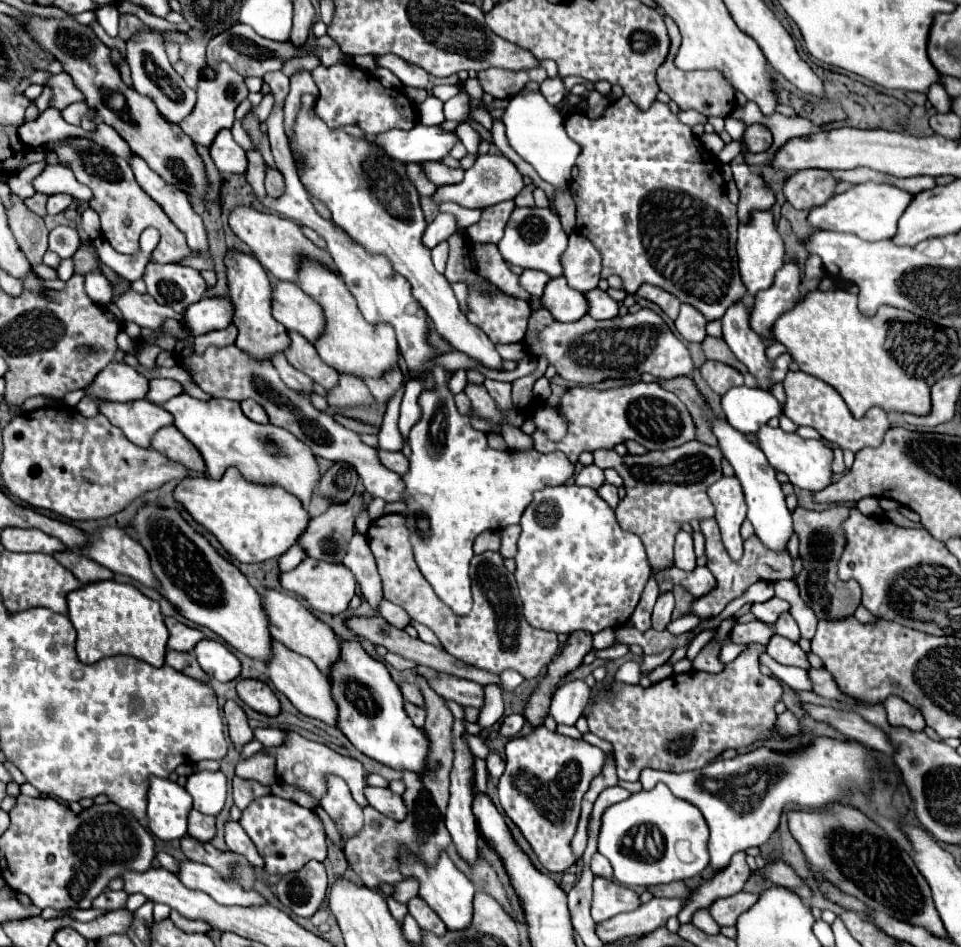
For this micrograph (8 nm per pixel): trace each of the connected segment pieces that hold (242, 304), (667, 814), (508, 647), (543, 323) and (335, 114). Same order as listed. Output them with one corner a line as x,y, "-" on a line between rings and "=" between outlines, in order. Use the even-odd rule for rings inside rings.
227,249
225,267
227,267
229,301
233,303
233,311
235,311
233,321
237,321
237,329
239,329
239,337
235,345
239,349
247,349
251,357
261,357
261,359
271,357
277,351
285,351
289,347
289,335
287,329
271,315
271,283
261,263
253,255
241,253
237,249
=
657,783
651,791
639,791
633,793
629,799
609,807
603,815
601,835
599,835
599,853
603,853
615,871
617,883
625,887
651,887
659,883
673,883
673,881
685,881
695,875
699,875
709,865
709,853
705,853
709,829
705,825
705,819
701,817
701,811
697,807
689,805
687,801
681,801
673,797
669,787
665,783
-
641,825
653,825
659,829
665,841
665,849
661,853
649,853
649,855
633,855
633,831
639,831
=
383,515
371,521
367,539
381,575
383,597
403,607
411,619
427,625
441,641
441,647
453,657
497,675
505,669
515,669
525,679
533,679
539,677
559,653
559,641
555,633
533,629
525,621
521,613
521,599
517,597
517,581
513,581
513,573
505,569
503,557
499,553
487,551
473,557
471,581
475,605
469,615
459,617
439,601
435,591
431,591
431,585
417,569
403,515
=
539,309
531,313
523,345
529,357
545,357
549,365
557,369
559,377
583,387
597,385
605,379
639,379
643,373
657,379
673,379
693,371
687,347
651,309
641,309
633,315
627,313
607,321
585,317
573,323
561,323
553,319
547,309
=
319,65
317,69
313,69
311,75
321,91
321,99
317,101
317,115
325,119
327,125
333,129
359,125
365,135
373,137
389,129
409,131
417,123
417,107
405,97
401,89
385,89
375,75
369,75
359,67
333,65
331,69
323,69

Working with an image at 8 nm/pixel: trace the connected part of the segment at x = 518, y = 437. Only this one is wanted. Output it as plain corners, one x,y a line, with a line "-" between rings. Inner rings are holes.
507,425
501,427
503,429
503,437
507,441
507,445
515,451
523,451
523,449
533,449
533,441
529,435
525,435
521,429
509,429

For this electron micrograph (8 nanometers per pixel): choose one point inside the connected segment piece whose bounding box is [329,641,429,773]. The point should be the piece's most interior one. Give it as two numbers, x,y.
369,713

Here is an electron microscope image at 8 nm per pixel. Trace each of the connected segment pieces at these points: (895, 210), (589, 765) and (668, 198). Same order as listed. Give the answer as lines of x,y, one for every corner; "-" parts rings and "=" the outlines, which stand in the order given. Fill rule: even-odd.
867,181
867,183
847,189
841,195
831,197
825,205
811,209
809,223
815,229
829,229
829,231
837,231
837,233
855,233
865,241
893,239
897,235
897,221
903,215
903,211
909,207
911,201
913,201
913,195
899,187
893,187
889,183
=
547,727
531,731
527,737
515,737
507,743
507,767
499,779
499,799
505,815
521,829
523,837
529,841
535,857
549,873
565,873
571,865
577,863
577,857
571,849
571,839
577,831
579,815
581,815
581,799
589,789
589,783
595,775
599,775
605,753
599,747
589,745
587,741
575,741
563,737
559,733
551,733
=
621,97
617,99
615,103
611,103
605,113
597,119
589,119
587,113
583,111
573,111
567,121
565,121
565,131
569,133
569,137
581,147
581,153
577,157
577,177
571,181
571,195
577,203
577,233
587,237
599,251
601,251
601,257
603,257
603,271
601,275
607,279
609,275
619,275
621,281
623,281
623,289
629,293
629,295
635,295
637,289
643,285
643,283
649,283
649,285
655,285
655,287
661,287
665,289
667,293
675,295
681,303
689,303
693,305
707,321
721,321
721,317
725,315
725,311
735,305
737,301
743,299
743,295
747,293
741,277
739,277
739,267
737,267
737,255
735,255
735,241
737,241
737,225
739,225
739,219
737,219
737,207
727,199
727,193
725,193
725,179
721,175
721,163
715,155
711,155
703,145
701,141
693,135
691,127
683,125
677,115
673,115
669,111
669,107
661,101
655,101
647,111
641,111
637,105
633,105
629,101
629,97

